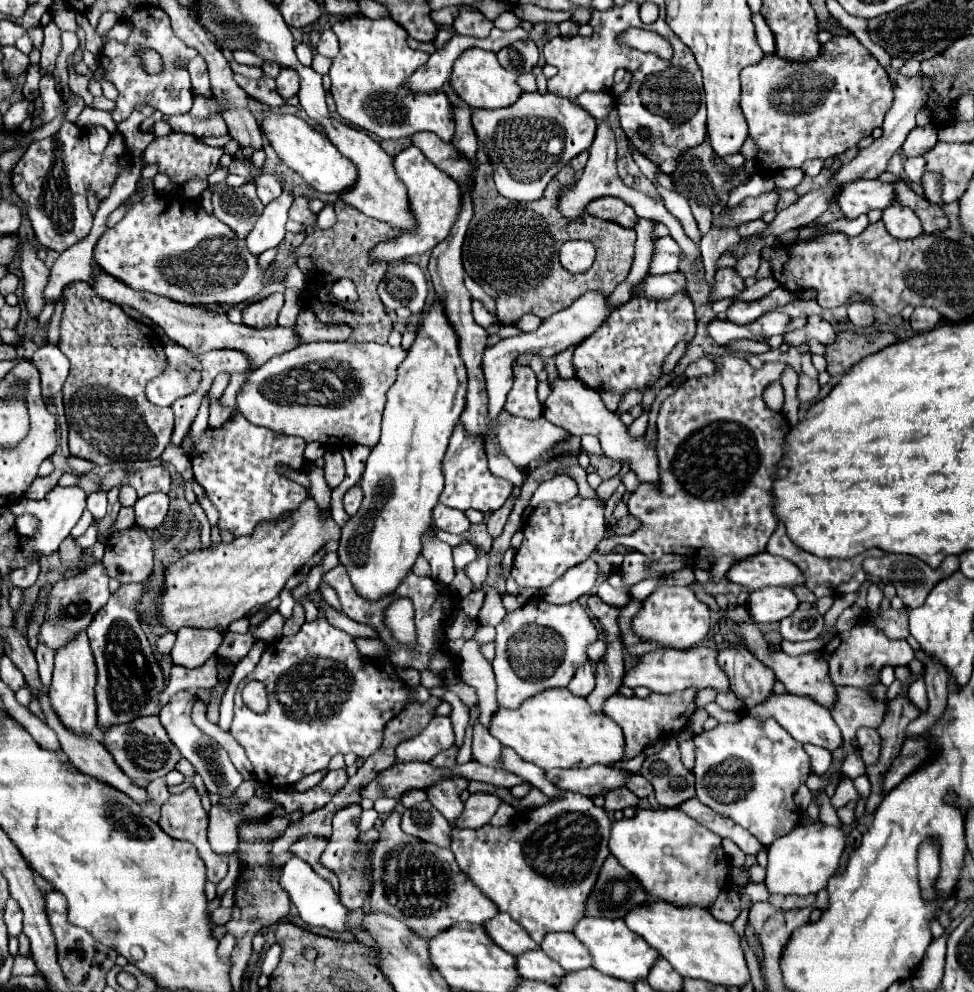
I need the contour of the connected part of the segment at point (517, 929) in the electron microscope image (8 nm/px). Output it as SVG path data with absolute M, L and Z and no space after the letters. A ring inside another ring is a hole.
M499 912L493 920L489 920L485 924L485 928L487 928L489 936L493 938L493 942L513 956L521 956L529 950L541 948L537 942L531 940L531 936L525 932L525 928L521 928L521 924L513 922L511 916L507 916L503 912Z

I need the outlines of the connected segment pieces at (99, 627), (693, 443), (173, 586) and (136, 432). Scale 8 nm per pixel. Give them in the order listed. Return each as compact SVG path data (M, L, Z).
M125 584L109 602L95 614L95 620L87 628L91 652L97 664L97 726L107 732L115 724L131 722L139 716L159 714L159 694L165 688L165 680L153 648L137 620L135 604L145 594L145 584Z
M727 354L717 358L717 372L711 376L685 380L671 396L665 398L657 418L657 454L659 454L659 488L641 484L637 492L629 496L631 516L639 520L639 528L631 536L603 538L595 552L609 554L615 546L627 546L653 560L663 554L681 554L685 558L697 556L731 556L733 562L747 560L765 550L769 536L777 528L775 514L771 510L771 486L777 462L781 458L783 436L789 430L789 422L781 412L773 412L763 402L763 390L781 378L785 362L765 362L759 370L751 368L745 358Z
M307 498L291 520L263 524L255 536L239 536L231 544L219 542L215 548L189 552L165 568L163 590L153 600L155 618L173 634L183 626L227 630L233 620L247 616L253 606L267 604L279 596L285 582L299 570L299 564L311 560L323 544L329 544L327 528L331 528L335 544L339 526L333 520L323 520L315 500Z
M73 282L65 288L65 310L63 310L63 318L61 318L61 338L59 338L59 350L69 358L71 362L71 372L69 378L63 386L63 402L65 402L65 416L69 422L69 450L73 456L79 456L83 460L91 460L93 464L113 464L113 462L121 462L125 460L125 464L135 464L135 462L151 462L155 458L159 458L169 442L169 436L173 432L173 410L171 408L159 408L155 404L151 404L145 398L145 386L147 380L159 376L159 372L163 372L163 350L159 348L159 336L153 332L149 332L149 326L139 324L137 320L129 318L117 304L103 300L101 296L97 296L87 282Z

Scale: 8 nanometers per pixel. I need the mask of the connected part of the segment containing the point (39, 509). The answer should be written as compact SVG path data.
M55 486L41 502L33 502L33 504L27 498L19 500L15 504L15 512L17 514L31 514L39 520L37 530L31 536L27 536L25 544L21 546L21 552L27 558L27 562L29 564L39 564L43 558L55 554L59 550L59 544L71 534L71 528L77 524L83 510L85 510L85 494L77 486L71 486L71 488L57 488Z

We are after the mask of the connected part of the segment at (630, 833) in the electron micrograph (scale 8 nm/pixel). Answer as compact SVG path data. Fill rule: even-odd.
M679 808L639 810L633 818L615 822L611 828L609 850L619 864L641 880L643 888L647 888L655 900L665 900L677 906L695 904L709 908L729 872L721 838Z

